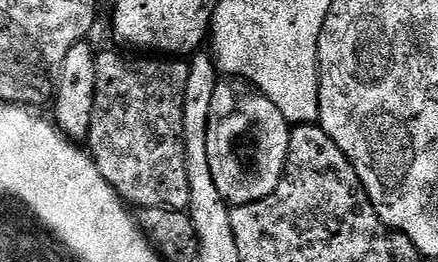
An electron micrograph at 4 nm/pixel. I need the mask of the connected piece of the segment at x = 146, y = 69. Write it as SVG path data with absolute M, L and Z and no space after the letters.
M110 49L96 56L96 99L88 138L88 152L96 167L122 194L123 201L142 209L190 208L190 183L184 147L184 93L188 91L189 64L170 55L129 57Z

